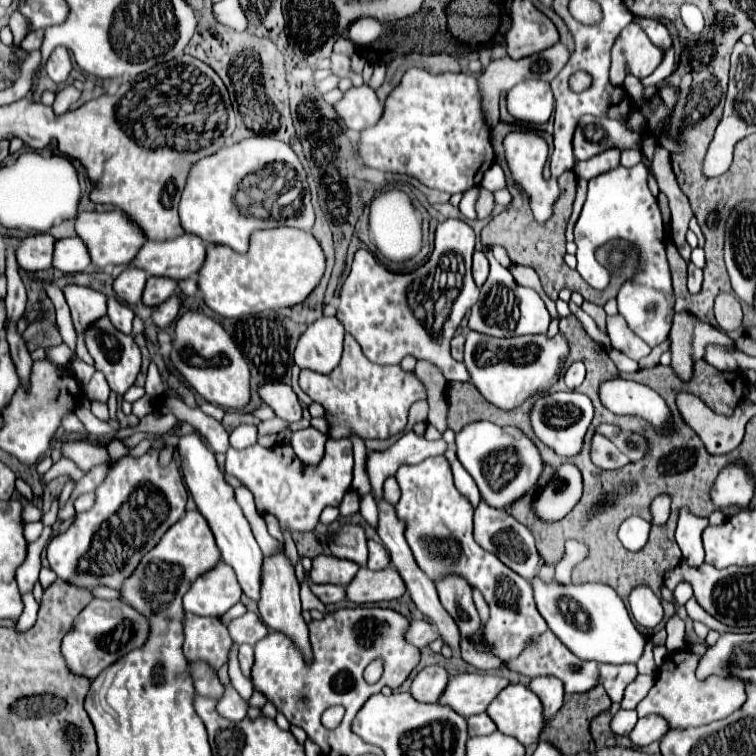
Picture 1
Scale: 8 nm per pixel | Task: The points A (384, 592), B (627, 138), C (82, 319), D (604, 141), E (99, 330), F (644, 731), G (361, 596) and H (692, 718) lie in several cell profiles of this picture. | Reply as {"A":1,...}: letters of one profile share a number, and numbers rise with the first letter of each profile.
{"A":1,"B":2,"C":3,"D":2,"E":4,"F":5,"G":1,"H":6}

